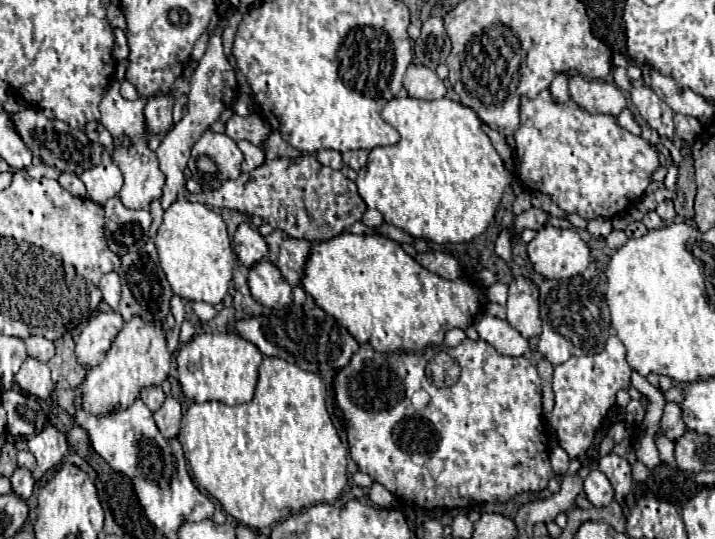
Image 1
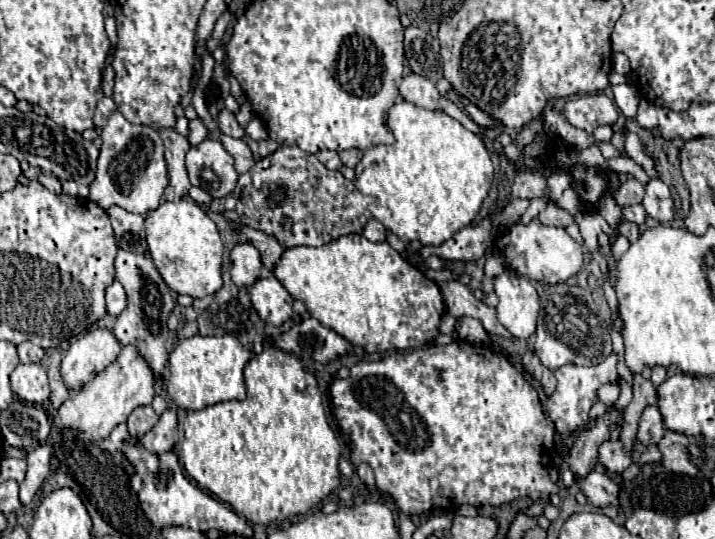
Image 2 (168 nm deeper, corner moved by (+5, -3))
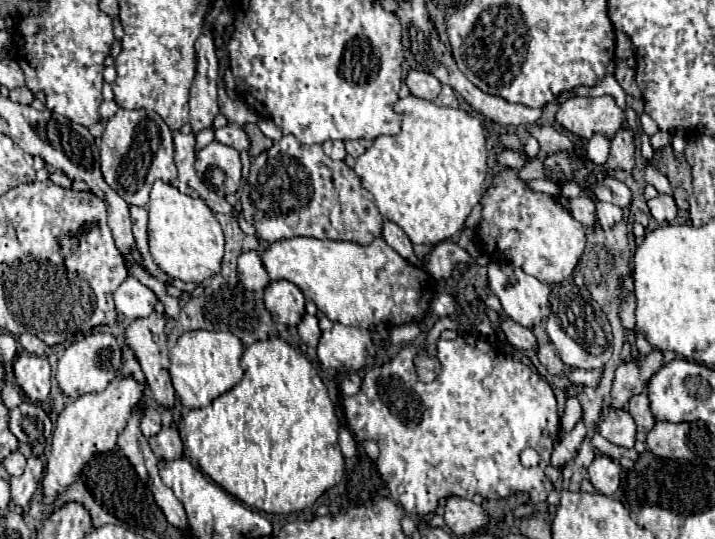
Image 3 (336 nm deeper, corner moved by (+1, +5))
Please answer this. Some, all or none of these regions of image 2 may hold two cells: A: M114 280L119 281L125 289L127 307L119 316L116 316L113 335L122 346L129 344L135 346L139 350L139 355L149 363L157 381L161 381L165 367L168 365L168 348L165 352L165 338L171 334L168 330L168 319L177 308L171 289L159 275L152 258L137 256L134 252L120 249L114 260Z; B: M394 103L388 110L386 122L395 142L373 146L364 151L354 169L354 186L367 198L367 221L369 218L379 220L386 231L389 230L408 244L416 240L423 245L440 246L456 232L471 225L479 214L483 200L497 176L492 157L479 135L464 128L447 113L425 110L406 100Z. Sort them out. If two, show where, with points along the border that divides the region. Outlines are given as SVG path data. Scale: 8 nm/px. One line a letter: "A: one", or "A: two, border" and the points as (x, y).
A: one
B: one

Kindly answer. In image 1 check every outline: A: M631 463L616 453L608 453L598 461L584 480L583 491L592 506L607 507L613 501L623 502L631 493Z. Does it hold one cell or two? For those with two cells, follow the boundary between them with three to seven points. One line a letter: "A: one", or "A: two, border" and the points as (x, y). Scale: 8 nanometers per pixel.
A: two, border (595, 465), (609, 480), (616, 500)

